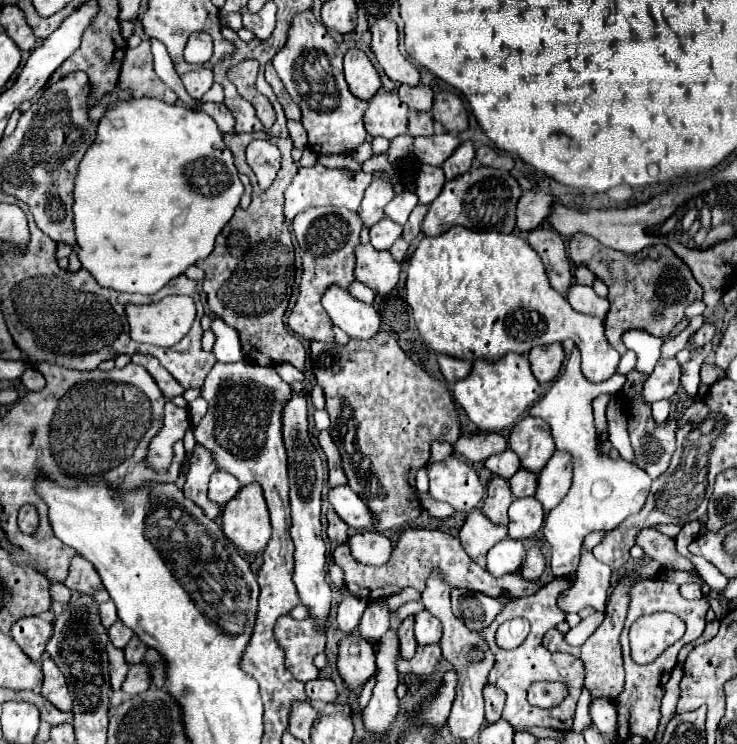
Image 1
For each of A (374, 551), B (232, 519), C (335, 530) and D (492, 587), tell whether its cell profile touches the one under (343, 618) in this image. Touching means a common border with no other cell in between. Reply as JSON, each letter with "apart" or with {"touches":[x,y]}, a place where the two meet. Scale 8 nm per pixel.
{"A":"apart","B":"apart","C":"apart","D":{"touches":[358,597]}}

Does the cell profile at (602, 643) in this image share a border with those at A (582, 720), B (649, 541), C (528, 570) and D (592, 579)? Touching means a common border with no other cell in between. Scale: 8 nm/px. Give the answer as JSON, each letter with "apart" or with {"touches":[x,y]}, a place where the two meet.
{"A":{"touches":[588,690]},"B":{"touches":[658,562]},"C":"apart","D":{"touches":[607,598]}}

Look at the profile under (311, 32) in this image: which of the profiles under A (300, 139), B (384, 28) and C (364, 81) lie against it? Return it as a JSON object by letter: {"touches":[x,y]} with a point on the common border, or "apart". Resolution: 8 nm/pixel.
{"A":{"touches":[305,132]},"B":"apart","C":{"touches":[347,83]}}

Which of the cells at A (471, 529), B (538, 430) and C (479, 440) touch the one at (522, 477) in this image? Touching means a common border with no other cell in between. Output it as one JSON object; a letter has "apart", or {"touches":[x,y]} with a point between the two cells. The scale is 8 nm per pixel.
{"A":"apart","B":{"touches":[529,471]},"C":"apart"}

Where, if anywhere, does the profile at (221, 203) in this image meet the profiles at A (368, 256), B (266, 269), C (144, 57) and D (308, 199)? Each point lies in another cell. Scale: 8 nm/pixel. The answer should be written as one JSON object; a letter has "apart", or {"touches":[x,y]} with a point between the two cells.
{"A":"apart","B":{"touches":[216,236]},"C":{"touches":[156,99]},"D":"apart"}

